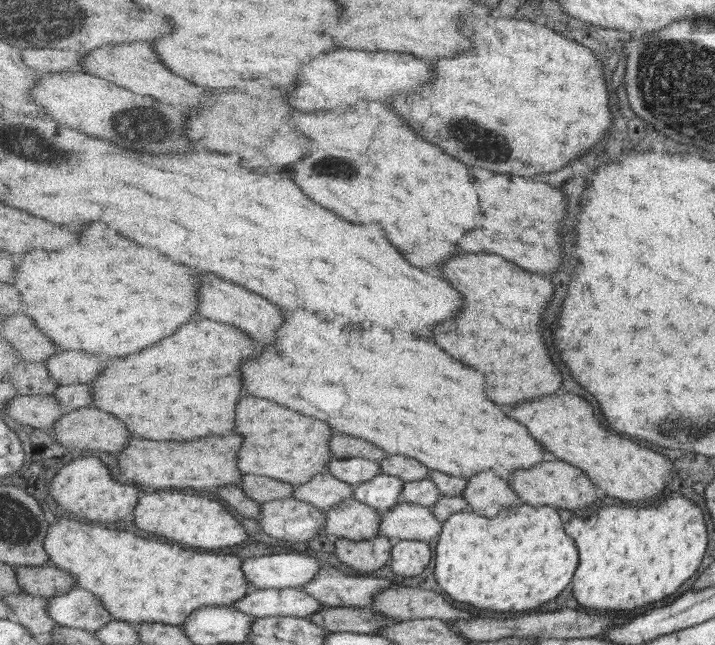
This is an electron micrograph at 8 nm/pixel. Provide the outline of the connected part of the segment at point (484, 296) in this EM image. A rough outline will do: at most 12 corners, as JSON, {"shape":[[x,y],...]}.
{"shape":[[457,254],[463,310],[433,336],[497,404],[561,388],[543,314],[555,286]]}

